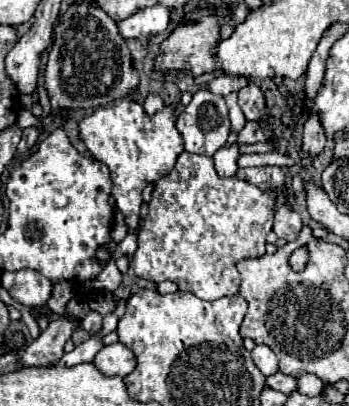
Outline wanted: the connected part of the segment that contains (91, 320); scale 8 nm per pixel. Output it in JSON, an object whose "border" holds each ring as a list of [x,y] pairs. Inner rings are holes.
{"border":[[[89,312],[85,318],[83,318],[83,322],[81,322],[81,326],[89,332],[89,334],[93,334],[93,332],[97,332],[97,328],[101,328],[101,314],[97,314],[97,312]]]}

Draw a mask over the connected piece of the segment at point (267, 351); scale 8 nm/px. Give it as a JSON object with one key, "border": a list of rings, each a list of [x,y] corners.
{"border":[[[263,344],[255,346],[251,352],[251,358],[265,376],[271,376],[273,372],[277,372],[277,356],[269,346],[263,346]]]}

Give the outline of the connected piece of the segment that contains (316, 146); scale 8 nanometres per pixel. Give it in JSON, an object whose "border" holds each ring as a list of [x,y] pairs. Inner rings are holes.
{"border":[[[309,116],[303,128],[303,146],[301,150],[309,156],[319,156],[325,150],[325,132],[317,116]]]}

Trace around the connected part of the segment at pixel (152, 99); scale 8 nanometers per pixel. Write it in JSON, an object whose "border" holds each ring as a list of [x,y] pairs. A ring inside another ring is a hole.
{"border":[[[149,94],[147,100],[145,100],[145,104],[143,104],[143,108],[145,108],[145,114],[153,116],[157,110],[163,108],[163,100],[159,96],[155,96],[155,94]]]}

